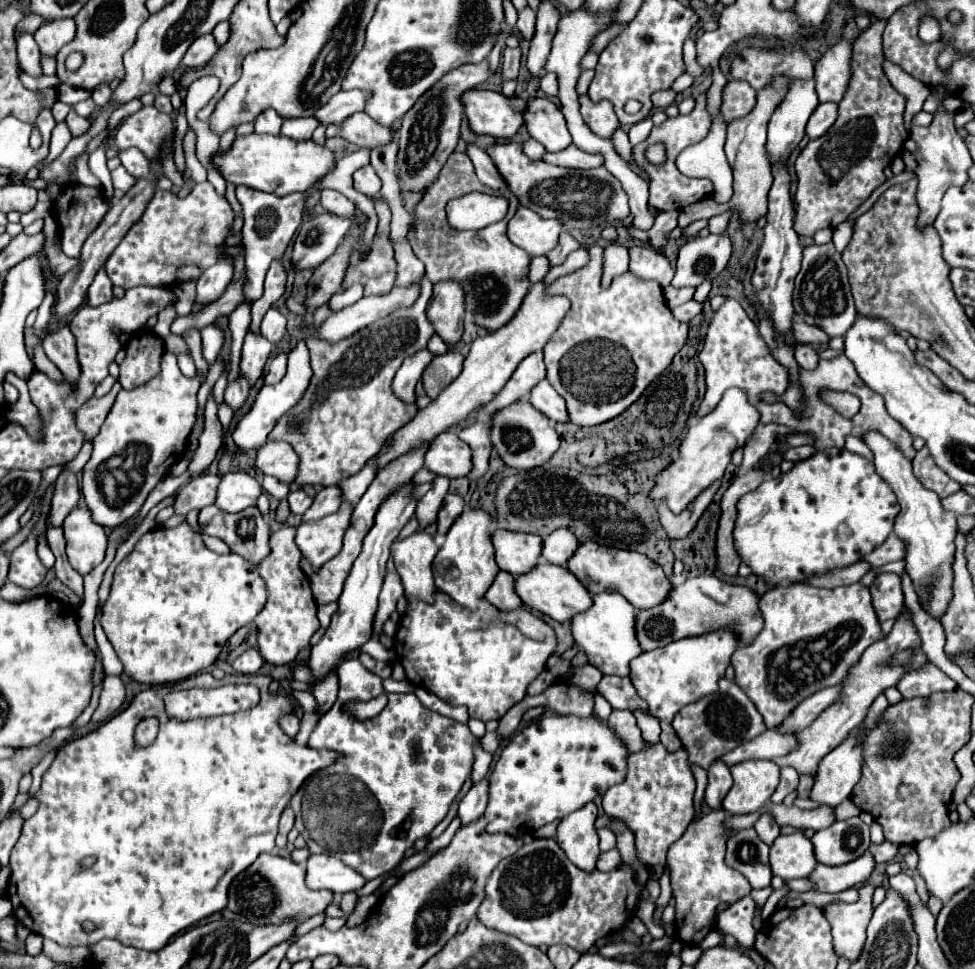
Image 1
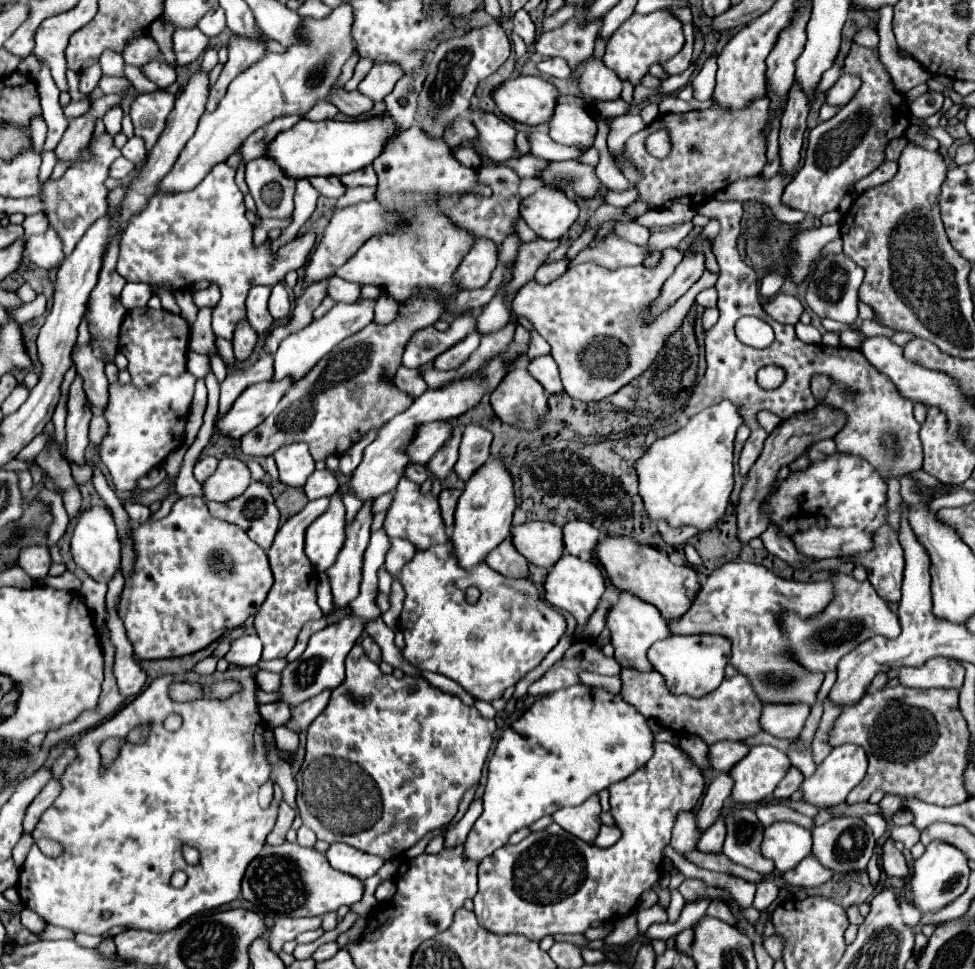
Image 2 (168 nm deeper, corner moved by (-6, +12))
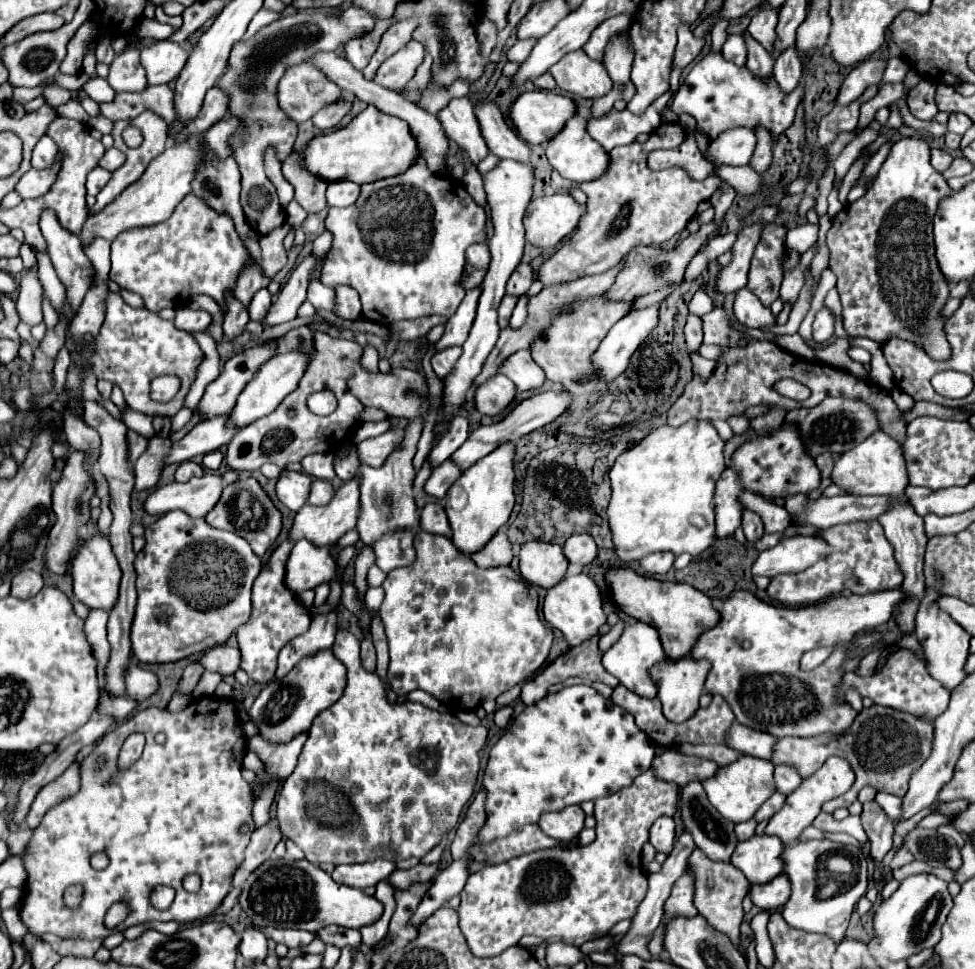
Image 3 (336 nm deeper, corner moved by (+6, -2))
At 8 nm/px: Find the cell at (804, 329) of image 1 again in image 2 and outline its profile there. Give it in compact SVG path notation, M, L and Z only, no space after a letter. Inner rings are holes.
M777 295L773 301L765 303L765 311L779 323L787 325L797 325L801 315L803 315L803 305L797 297L791 295Z

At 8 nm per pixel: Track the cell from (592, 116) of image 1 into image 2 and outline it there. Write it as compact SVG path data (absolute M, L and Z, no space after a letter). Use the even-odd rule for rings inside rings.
M589 59L579 67L579 87L583 95L589 95L595 101L613 101L621 95L619 77L603 65L599 59Z

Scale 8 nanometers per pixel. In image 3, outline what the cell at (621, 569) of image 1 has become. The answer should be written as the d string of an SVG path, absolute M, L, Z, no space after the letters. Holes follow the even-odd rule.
M629 567L609 569L605 579L621 611L659 631L663 649L671 661L691 657L691 647L695 647L699 635L703 635L703 631L709 631L719 621L719 611L713 607L711 599L691 585L641 577Z

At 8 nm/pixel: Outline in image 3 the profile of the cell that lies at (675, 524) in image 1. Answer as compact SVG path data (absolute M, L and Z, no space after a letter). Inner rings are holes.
M651 553L645 559L641 559L641 567L645 575L663 575L673 567L673 553Z

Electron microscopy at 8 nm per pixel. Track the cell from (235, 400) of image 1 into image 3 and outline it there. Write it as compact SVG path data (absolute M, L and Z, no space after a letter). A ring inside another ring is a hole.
M235 293L233 295L227 295L227 313L225 313L225 323L223 323L223 333L225 333L225 339L233 339L237 337L245 323L249 321L249 311L247 307L243 307L237 299L235 299Z

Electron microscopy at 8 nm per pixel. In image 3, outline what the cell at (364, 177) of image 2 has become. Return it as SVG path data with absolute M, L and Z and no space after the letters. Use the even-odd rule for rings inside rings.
M351 181L329 183L327 187L327 205L329 207L349 207L359 197L359 185Z

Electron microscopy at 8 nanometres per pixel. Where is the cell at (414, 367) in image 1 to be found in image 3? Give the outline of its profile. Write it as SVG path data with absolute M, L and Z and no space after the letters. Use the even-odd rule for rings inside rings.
M481 285L467 291L465 299L461 301L459 309L455 311L455 315L447 321L445 325L445 333L441 337L441 341L435 343L437 351L443 351L447 347L453 347L453 345L463 345L467 335L469 335L469 329L473 325L473 319L475 319L475 311L477 311L477 301L479 301L479 291L481 291Z

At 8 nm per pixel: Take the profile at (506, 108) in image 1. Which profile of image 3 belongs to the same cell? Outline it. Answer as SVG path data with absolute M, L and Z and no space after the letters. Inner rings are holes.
M529 91L517 97L511 107L511 121L529 145L539 145L551 141L575 113L577 103L571 97L549 91Z

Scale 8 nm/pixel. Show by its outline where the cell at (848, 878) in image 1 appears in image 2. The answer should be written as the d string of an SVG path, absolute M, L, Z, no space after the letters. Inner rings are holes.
M807 855L795 869L787 871L783 879L791 887L819 887L827 883L833 875L835 873L831 873L829 869L823 869L823 865L819 865L819 861L815 861L813 855Z

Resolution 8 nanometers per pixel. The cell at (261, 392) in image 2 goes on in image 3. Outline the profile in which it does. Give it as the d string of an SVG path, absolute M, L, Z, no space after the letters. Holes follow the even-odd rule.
M213 417L205 423L195 425L183 439L173 441L169 453L163 457L163 467L171 463L189 461L197 455L207 455L231 441L231 437L237 433L235 429L225 429L225 417Z

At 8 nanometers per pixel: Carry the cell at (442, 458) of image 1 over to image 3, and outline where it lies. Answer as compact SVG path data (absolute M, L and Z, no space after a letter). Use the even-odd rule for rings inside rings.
M387 431L379 437L371 437L365 439L361 443L355 445L357 449L357 457L361 463L367 463L371 467L381 467L383 461L387 459L387 455L401 443L401 433L399 431Z

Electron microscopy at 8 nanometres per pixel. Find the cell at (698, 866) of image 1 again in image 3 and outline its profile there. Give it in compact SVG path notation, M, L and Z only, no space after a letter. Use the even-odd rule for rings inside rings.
M659 817L653 825L651 825L651 837L649 843L663 853L669 853L673 849L673 839L675 839L675 823L671 817Z

